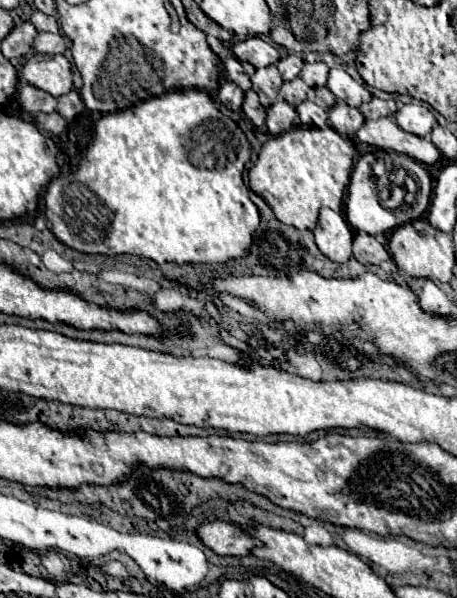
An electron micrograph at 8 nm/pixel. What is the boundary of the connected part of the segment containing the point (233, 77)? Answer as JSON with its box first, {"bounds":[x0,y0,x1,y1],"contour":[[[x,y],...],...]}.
{"bounds":[224,57,252,91],"contour":[[[228,57],[224,65],[226,65],[228,79],[230,79],[230,81],[234,81],[242,91],[248,91],[248,89],[252,87],[250,77],[244,73],[244,69],[242,69],[242,65],[240,65],[240,61],[238,61],[236,57]]]}

